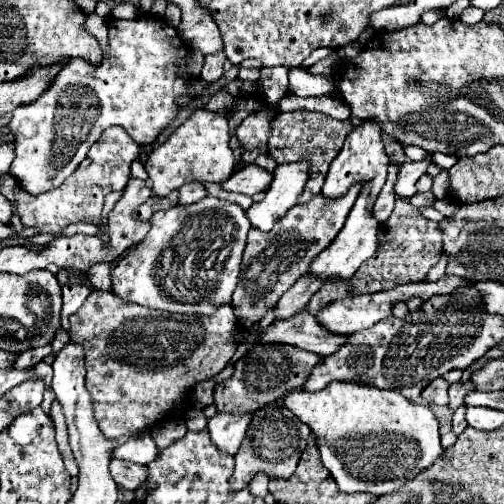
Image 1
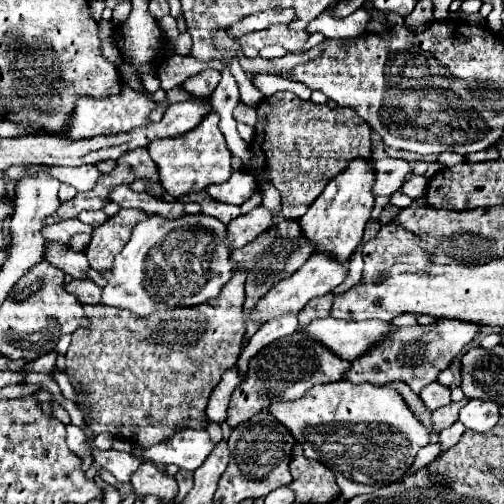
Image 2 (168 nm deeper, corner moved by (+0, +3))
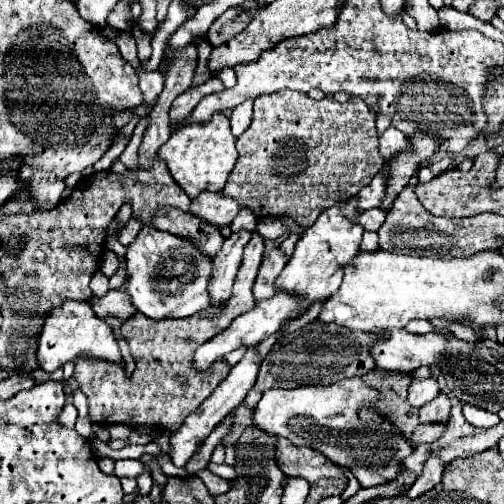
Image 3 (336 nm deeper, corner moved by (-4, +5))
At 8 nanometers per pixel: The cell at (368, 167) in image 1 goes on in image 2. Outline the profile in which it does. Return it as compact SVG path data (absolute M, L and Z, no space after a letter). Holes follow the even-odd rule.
M355 158L349 162L349 168L337 174L321 192L321 196L309 206L307 214L299 220L299 228L303 238L309 238L315 244L313 246L315 254L329 254L339 262L347 262L351 258L355 248L361 244L365 224L373 210L375 202L375 196L371 192L373 180L375 180L373 162Z

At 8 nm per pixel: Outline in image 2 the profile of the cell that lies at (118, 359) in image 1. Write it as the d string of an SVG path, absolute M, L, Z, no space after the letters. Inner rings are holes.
M83 306L91 328L79 328L71 336L71 346L65 356L67 374L75 388L87 394L83 406L89 416L93 432L109 432L123 440L137 442L137 446L149 448L157 442L169 440L175 430L183 428L207 428L205 406L213 388L219 384L223 372L235 366L241 354L241 340L245 334L245 316L239 308L225 306L195 306L199 320L163 320L165 312L157 312L151 318L133 316L113 306Z

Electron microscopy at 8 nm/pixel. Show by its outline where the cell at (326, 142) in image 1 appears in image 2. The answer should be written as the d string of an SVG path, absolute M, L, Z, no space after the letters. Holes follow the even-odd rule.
M275 92L257 104L257 120L263 122L255 128L255 138L249 144L255 162L245 170L259 172L259 178L255 178L257 190L261 190L261 182L269 182L281 192L281 216L285 220L299 220L319 192L325 190L331 176L343 172L353 156L371 156L371 128L353 108L330 108L303 101L293 92Z

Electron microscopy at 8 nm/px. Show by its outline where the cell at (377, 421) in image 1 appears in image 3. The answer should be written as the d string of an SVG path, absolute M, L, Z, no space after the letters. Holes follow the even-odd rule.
M345 378L341 382L329 384L329 386L301 386L293 390L267 390L261 398L261 402L255 408L255 426L261 426L263 430L269 430L271 434L283 436L291 440L295 446L307 446L311 450L317 450L325 454L331 462L339 464L341 468L347 468L353 472L353 476L359 480L361 486L381 486L397 478L397 470L401 470L403 460L413 454L413 446L405 434L395 426L395 422L389 422L385 418L383 422L361 422L359 412L361 408L373 408L379 410L377 404L381 402L381 394L375 388L369 388L361 378Z

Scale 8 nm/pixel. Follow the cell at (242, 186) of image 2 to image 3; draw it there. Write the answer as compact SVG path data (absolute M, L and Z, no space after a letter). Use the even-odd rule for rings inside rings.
M203 190L197 198L191 200L189 210L199 218L205 218L207 222L215 222L215 226L221 228L233 222L233 218L239 214L241 208L231 196L225 196L223 192Z

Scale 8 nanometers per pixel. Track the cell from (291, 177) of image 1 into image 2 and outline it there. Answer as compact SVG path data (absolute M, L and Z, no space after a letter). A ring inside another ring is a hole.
M257 206L249 214L231 220L229 222L229 252L243 248L245 244L253 242L261 232L269 230L271 220L273 220L273 214L263 206Z

